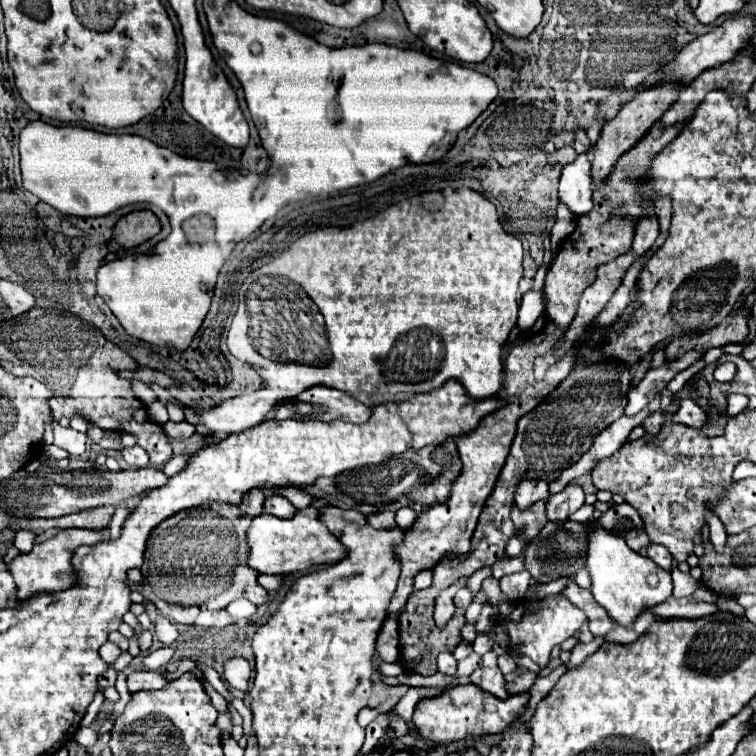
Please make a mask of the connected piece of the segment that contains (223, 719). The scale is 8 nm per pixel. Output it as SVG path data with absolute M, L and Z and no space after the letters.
M228 708L226 712L220 712L220 714L218 714L214 726L220 730L220 740L222 740L222 742L230 738L230 730L232 730L232 712L230 712L230 708Z

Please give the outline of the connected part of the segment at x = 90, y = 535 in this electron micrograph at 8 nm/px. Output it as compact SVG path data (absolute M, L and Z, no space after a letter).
M82 528L60 530L54 538L46 540L44 544L34 546L32 552L16 556L8 570L14 576L14 582L16 582L16 588L18 588L18 598L28 600L28 598L32 598L34 594L40 594L40 592L54 594L58 590L72 588L78 582L78 574L72 566L74 550L78 546L84 546L84 544L94 544L98 540L98 536L100 536L100 540L106 540L108 534L110 534L110 530L100 530L100 532L98 530L82 530Z

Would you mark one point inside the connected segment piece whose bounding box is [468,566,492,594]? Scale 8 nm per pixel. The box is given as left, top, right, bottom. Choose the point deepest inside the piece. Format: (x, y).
(476, 579)

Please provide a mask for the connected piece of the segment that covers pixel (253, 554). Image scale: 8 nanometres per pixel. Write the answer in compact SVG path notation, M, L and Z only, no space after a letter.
M316 508L298 510L292 518L280 520L270 514L260 514L252 520L248 528L248 566L260 574L290 574L290 572L308 572L312 566L334 564L344 558L346 548L338 542L326 526L318 522Z

